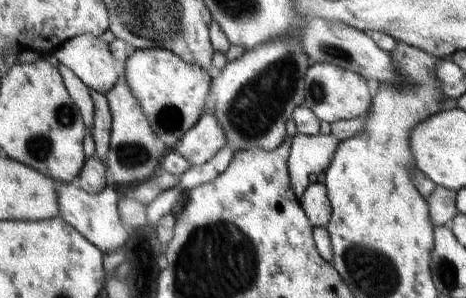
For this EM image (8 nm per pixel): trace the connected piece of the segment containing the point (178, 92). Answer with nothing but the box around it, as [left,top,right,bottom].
[123,48,212,151]

